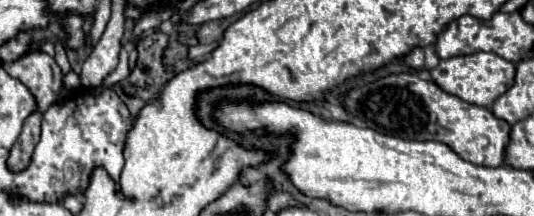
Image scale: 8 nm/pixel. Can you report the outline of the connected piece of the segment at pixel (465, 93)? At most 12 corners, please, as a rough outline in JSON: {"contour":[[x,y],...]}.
{"contour":[[496,53],[458,55],[430,69],[436,85],[472,105],[514,85],[516,65]]}

